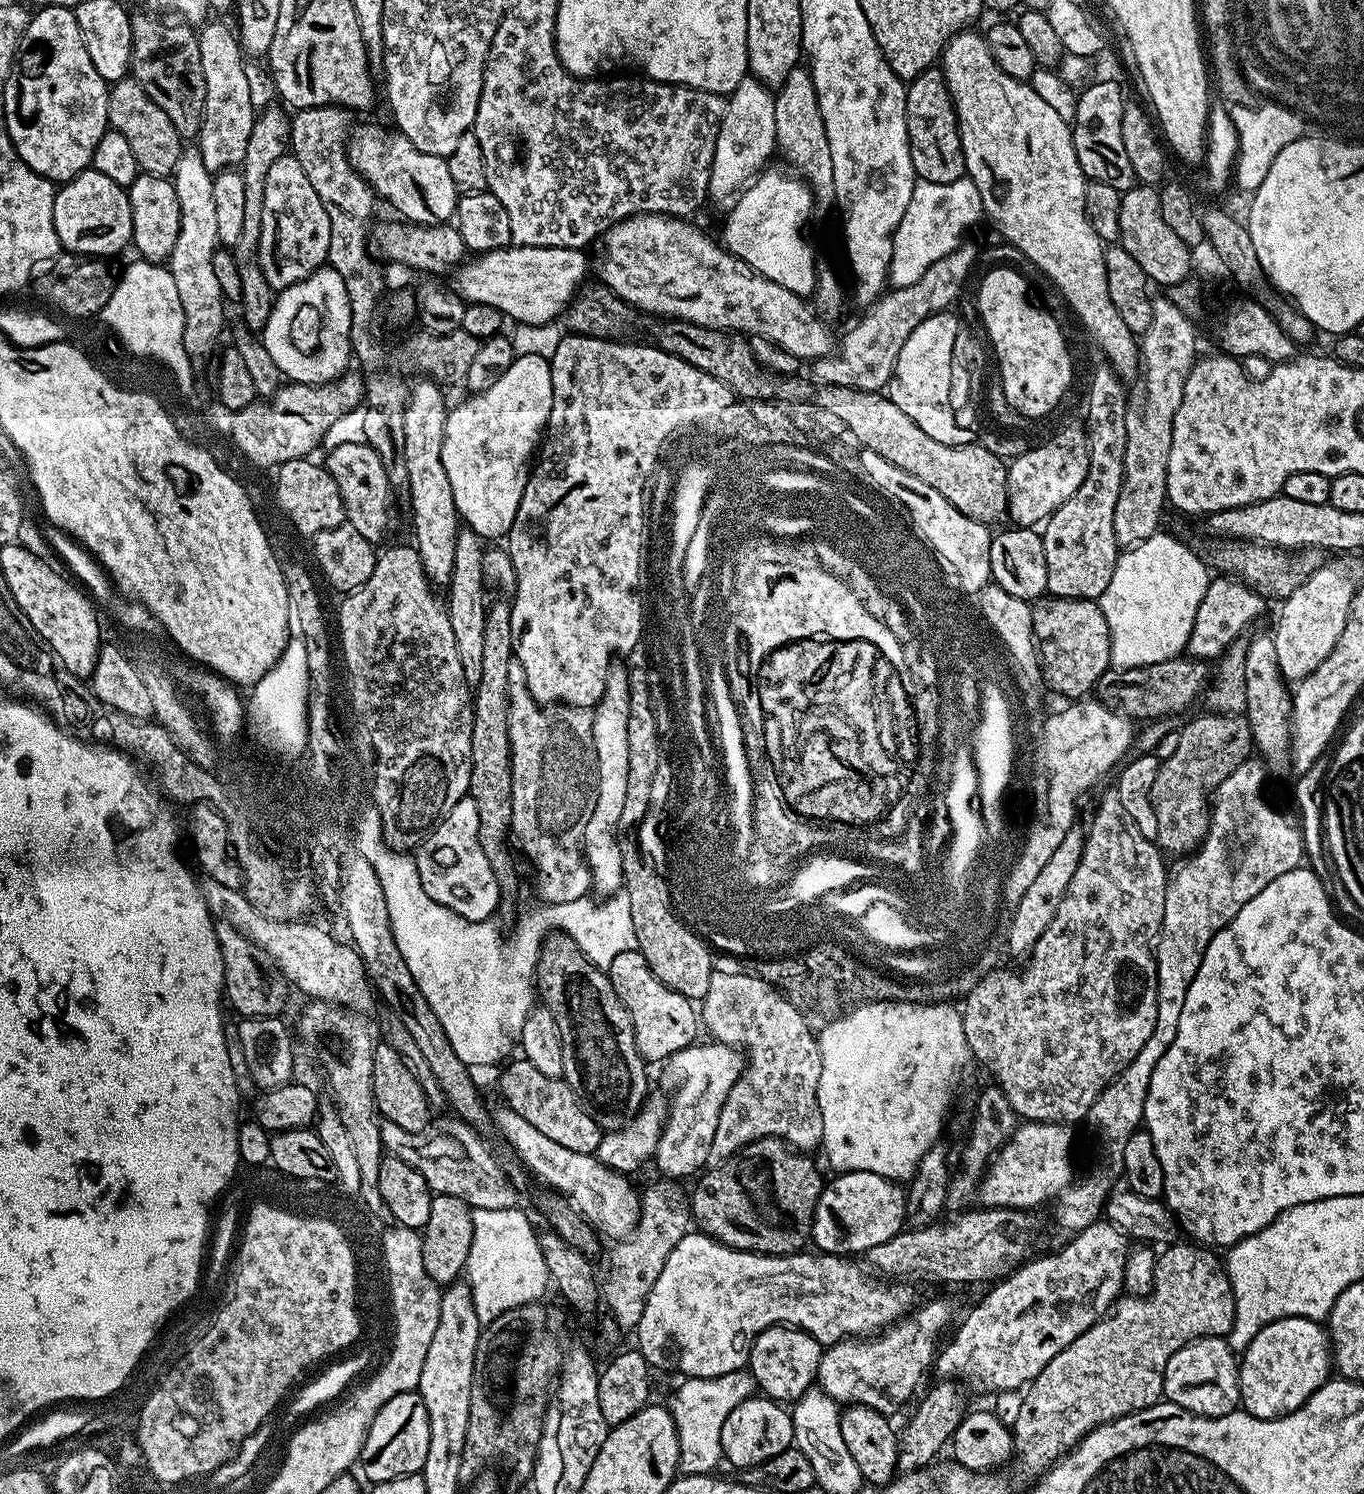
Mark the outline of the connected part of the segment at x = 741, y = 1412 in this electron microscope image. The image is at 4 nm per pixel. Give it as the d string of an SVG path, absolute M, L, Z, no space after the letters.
M753 1394L734 1406L734 1410L730 1410L730 1418L726 1418L726 1423L722 1426L724 1460L732 1463L736 1470L758 1466L774 1454L782 1454L782 1450L793 1447L793 1434L794 1426L789 1409L763 1394Z

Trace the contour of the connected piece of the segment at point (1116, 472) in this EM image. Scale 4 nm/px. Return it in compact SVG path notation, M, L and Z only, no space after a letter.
M1101 366L1088 384L1088 417L1082 421L1088 433L1088 469L1082 486L1058 506L1054 515L1048 517L1042 528L1046 546L1046 582L1048 592L1062 600L1095 600L1110 586L1118 555L1118 545L1114 538L1114 506L1118 506L1118 494L1124 481L1124 458L1126 456L1126 414L1130 397L1125 381L1111 368Z

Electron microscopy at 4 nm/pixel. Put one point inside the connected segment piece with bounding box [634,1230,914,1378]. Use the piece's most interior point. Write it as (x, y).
(701, 1318)

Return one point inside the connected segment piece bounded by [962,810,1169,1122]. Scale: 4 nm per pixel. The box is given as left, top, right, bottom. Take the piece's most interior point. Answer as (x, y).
(1053, 1036)

